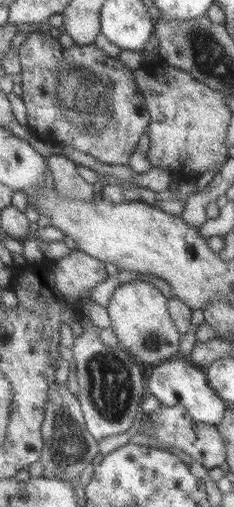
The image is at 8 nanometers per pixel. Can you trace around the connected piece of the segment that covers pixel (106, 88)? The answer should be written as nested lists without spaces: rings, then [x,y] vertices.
[[[39,29],[29,32],[29,37],[21,44],[19,56],[23,70],[16,80],[23,88],[21,99],[27,107],[27,119],[29,120],[26,127],[35,133],[43,141],[50,143],[51,138],[47,136],[47,118],[63,120],[69,124],[73,122],[81,130],[89,132],[73,132],[69,134],[69,146],[85,154],[90,154],[99,162],[105,165],[129,165],[129,156],[133,148],[137,146],[141,134],[147,130],[147,124],[151,123],[151,114],[148,112],[144,96],[136,84],[134,70],[125,68],[118,57],[107,56],[96,43],[80,45],[74,43],[70,48],[63,48],[58,37],[52,37],[48,29]]]

